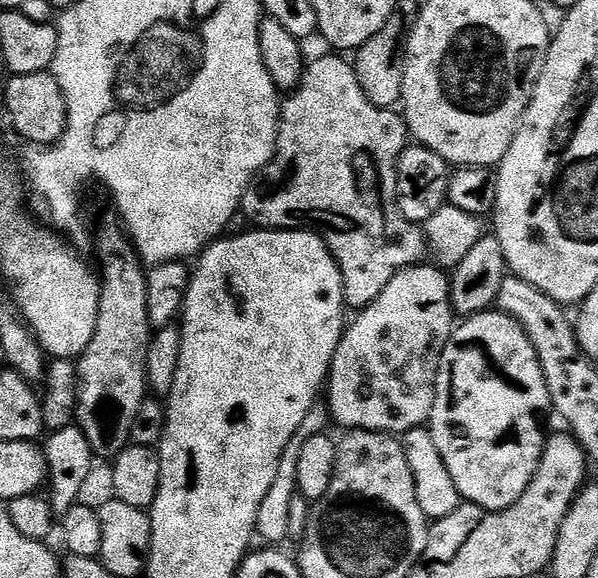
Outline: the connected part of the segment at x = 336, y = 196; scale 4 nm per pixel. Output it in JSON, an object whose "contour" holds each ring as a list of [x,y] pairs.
{"contour":[[[331,55],[335,57],[319,57],[315,62],[308,64],[303,70],[303,79],[297,88],[290,94],[291,97],[282,102],[279,114],[279,138],[275,144],[275,154],[266,169],[256,176],[251,182],[251,186],[245,191],[243,204],[241,206],[242,216],[247,216],[252,221],[252,226],[261,229],[285,229],[288,231],[310,231],[318,235],[323,240],[325,247],[330,251],[331,258],[337,263],[337,267],[343,276],[343,300],[348,310],[362,311],[367,306],[372,305],[385,291],[389,279],[397,275],[403,269],[410,269],[413,265],[418,265],[428,256],[429,245],[425,240],[425,233],[416,222],[407,221],[401,215],[399,204],[397,203],[397,163],[401,151],[409,144],[409,130],[406,120],[395,109],[382,109],[373,103],[361,91],[361,83],[355,74],[355,66],[346,56]]]}

